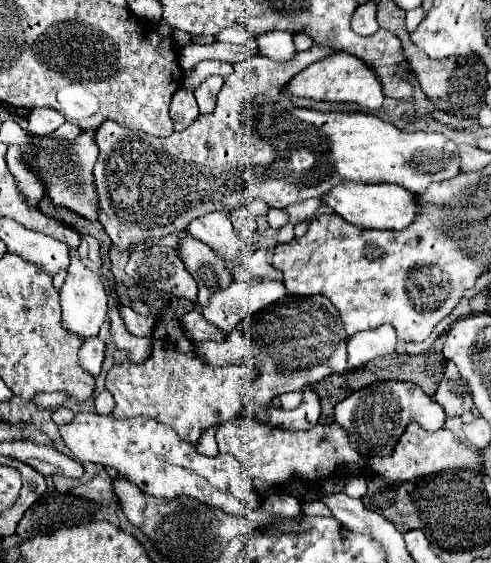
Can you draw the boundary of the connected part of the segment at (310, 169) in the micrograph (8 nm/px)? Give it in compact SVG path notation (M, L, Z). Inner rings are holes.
M314 39L312 47L308 51L298 51L288 63L280 63L280 61L268 59L262 53L258 53L256 57L246 59L242 63L236 63L234 65L234 73L224 79L224 85L222 85L222 89L218 93L218 101L216 101L214 113L206 115L206 117L200 115L190 127L186 127L180 133L172 133L170 137L152 137L152 135L146 135L146 133L136 133L132 129L120 127L114 121L104 121L96 129L96 145L100 149L100 155L98 155L96 167L94 167L94 191L96 191L96 197L98 197L98 221L102 223L104 231L112 239L112 249L116 249L116 253L132 253L132 247L138 245L138 243L146 243L150 239L160 239L160 237L170 235L170 233L186 231L186 227L188 227L188 223L192 219L196 219L198 215L204 215L208 211L228 211L230 214L232 209L240 207L236 206L240 203L240 189L243 189L243 205L254 199L262 199L268 205L269 210L271 208L284 209L284 207L300 203L300 201L304 201L308 197L320 197L320 195L328 193L332 187L336 187L340 183L354 183L354 181L356 183L396 183L396 185L402 185L404 189L408 189L410 193L418 193L420 195L420 193L424 193L428 189L430 183L452 179L452 177L456 177L460 173L460 151L458 151L458 145L452 139L448 139L446 135L424 133L424 131L406 133L406 131L400 131L398 127L394 127L392 123L382 121L380 117L370 115L370 113L316 113L316 111L306 111L306 109L294 107L290 97L286 97L286 95L282 97L282 89L286 87L286 69L304 69L310 63L314 63L316 57L326 59L330 55L334 55L334 49L330 49L328 45L316 43L316 39Z

